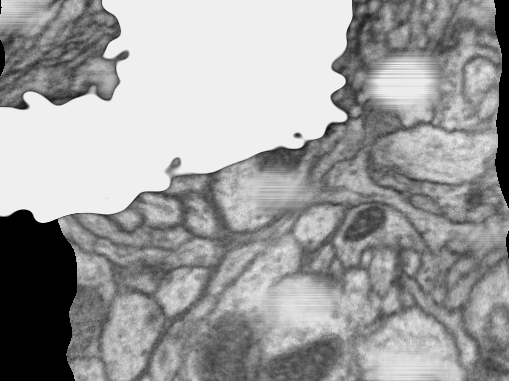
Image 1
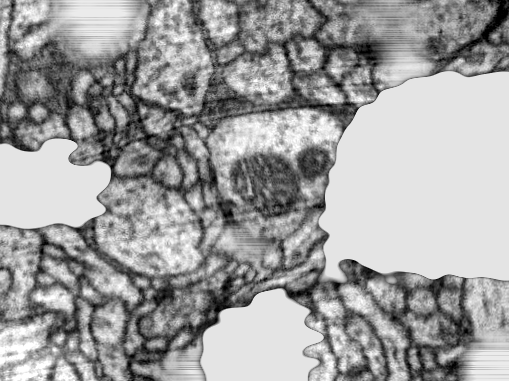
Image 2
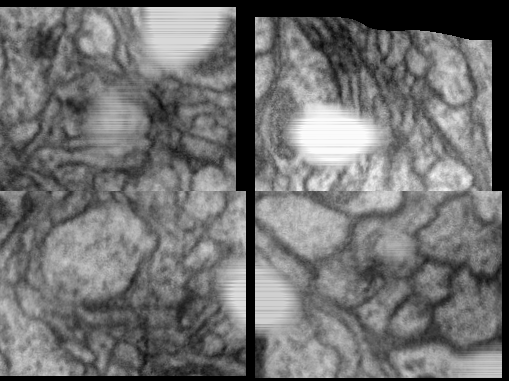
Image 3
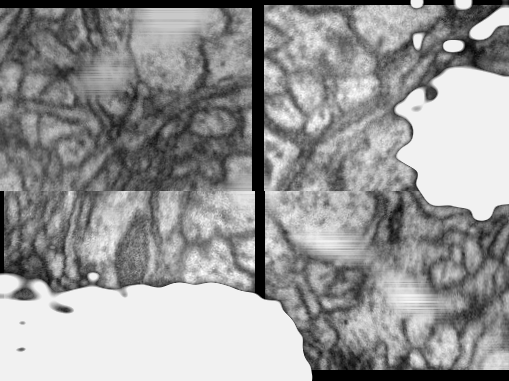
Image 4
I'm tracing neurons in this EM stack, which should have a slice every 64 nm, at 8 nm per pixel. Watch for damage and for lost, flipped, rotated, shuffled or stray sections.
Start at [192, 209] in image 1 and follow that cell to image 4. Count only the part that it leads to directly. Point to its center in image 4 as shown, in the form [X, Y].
[282, 113]

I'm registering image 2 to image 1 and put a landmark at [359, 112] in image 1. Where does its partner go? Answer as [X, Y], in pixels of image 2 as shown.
[251, 277]

